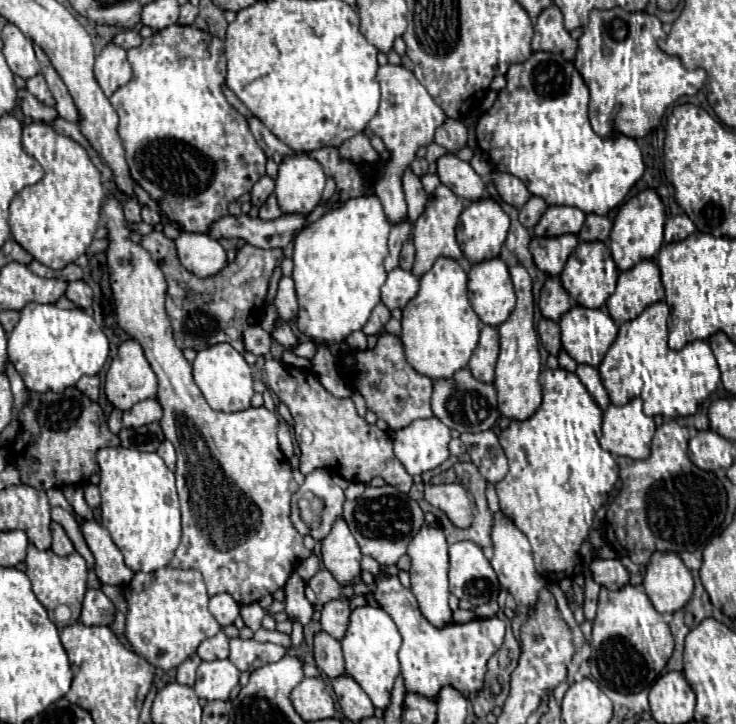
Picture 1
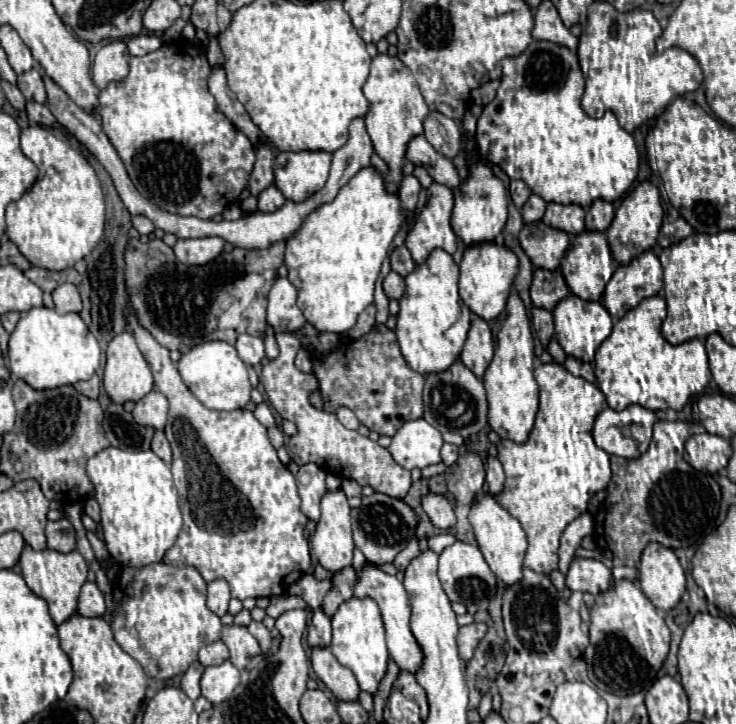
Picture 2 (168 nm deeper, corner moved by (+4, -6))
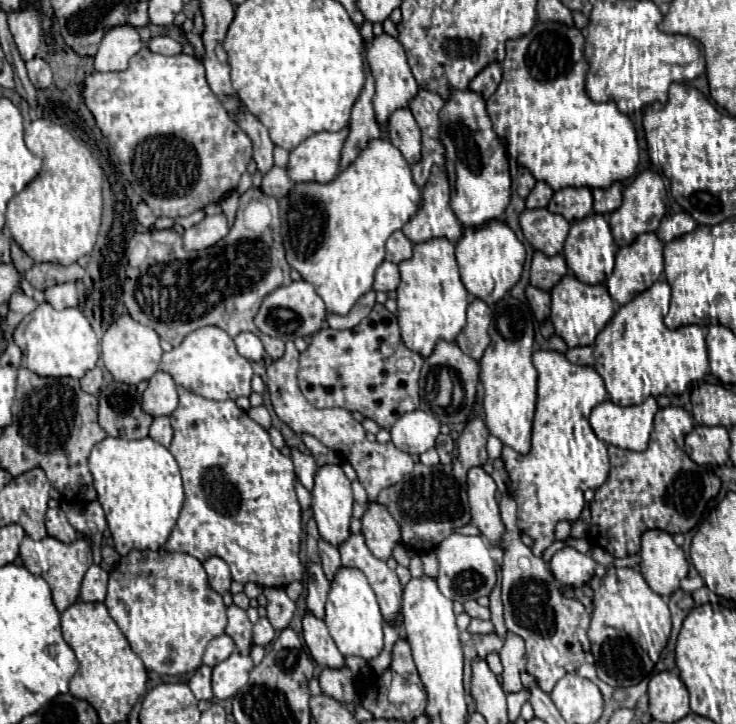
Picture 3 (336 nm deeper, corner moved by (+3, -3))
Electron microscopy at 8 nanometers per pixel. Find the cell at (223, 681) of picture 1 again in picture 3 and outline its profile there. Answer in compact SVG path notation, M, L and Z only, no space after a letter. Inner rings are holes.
M233 653L225 661L217 663L213 667L213 695L217 699L233 697L247 683L251 669L251 657L239 653Z

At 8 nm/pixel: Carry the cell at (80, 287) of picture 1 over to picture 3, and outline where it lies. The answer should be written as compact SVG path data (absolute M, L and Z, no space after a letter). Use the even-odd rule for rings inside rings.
M59 283L49 289L45 289L45 299L51 303L55 309L67 309L67 307L77 307L79 295L75 283Z

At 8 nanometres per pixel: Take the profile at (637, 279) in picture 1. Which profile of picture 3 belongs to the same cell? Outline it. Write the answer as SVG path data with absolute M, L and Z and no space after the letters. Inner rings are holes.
M643 233L637 237L637 241L633 245L619 249L619 253L615 257L615 269L609 275L609 279L605 281L605 285L607 285L613 301L623 305L623 303L629 303L635 295L643 293L647 287L651 287L661 277L663 277L663 245L655 233Z

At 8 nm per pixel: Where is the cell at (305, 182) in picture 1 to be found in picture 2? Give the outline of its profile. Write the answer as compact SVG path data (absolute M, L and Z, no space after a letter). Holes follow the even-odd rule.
M300 150L300 152L280 152L276 156L276 186L292 202L302 202L314 192L318 192L330 170L332 154L324 150Z

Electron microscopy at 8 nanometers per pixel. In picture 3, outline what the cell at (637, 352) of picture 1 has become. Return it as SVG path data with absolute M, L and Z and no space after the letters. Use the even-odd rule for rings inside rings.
M657 281L631 303L623 305L597 335L593 344L594 368L603 377L609 399L615 405L639 405L647 397L681 395L709 371L703 329L699 325L679 327L675 331L665 327L663 319L669 311L670 299L671 287L667 281Z

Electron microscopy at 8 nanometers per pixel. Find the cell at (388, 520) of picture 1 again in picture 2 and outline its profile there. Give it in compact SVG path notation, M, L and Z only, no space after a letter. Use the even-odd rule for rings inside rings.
M372 494L362 498L362 504L352 510L352 532L354 544L364 552L366 560L372 564L388 564L394 556L406 548L410 536L414 536L418 524L418 516L410 510L402 500L386 496L386 494Z

